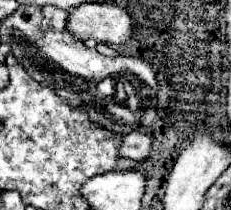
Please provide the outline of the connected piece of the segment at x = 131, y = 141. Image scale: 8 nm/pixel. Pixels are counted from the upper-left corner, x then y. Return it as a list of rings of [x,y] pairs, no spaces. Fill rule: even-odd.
[[[133,131],[123,137],[121,157],[127,157],[133,161],[145,161],[145,159],[151,159],[151,147],[153,147],[153,137],[149,133]]]

